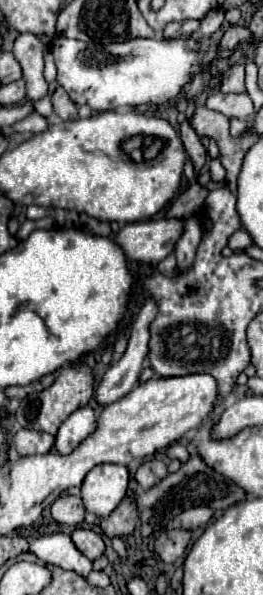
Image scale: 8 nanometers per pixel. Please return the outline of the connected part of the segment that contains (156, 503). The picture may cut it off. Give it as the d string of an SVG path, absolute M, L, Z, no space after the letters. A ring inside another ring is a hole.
M191 454L187 462L181 464L181 468L167 478L163 478L157 486L153 486L149 492L143 492L137 496L139 506L139 526L143 530L143 536L149 538L157 534L161 528L167 526L181 510L193 508L193 506L209 506L213 510L225 510L239 502L247 500L247 492L237 486L233 480L221 476L217 470L209 468L199 454Z

